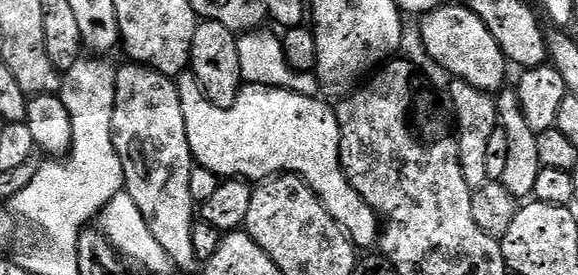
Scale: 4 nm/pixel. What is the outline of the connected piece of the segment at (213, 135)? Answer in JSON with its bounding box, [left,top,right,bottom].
[175,71,379,247]

